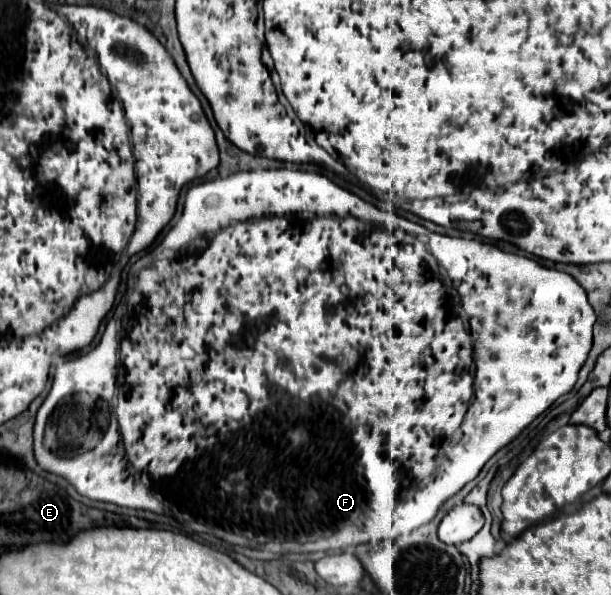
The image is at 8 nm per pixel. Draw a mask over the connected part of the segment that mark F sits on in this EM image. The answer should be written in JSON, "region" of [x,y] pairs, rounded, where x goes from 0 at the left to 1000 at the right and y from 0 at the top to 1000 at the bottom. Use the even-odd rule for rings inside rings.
{"region":[[[483,284],[394,287],[368,301],[352,301],[352,304],[316,311],[306,321],[303,351],[300,351],[296,368],[270,395],[260,418],[264,422],[290,418],[290,422],[277,435],[250,439],[231,459],[229,454],[213,459],[208,479],[221,482],[227,461],[224,482],[201,503],[201,513],[195,516],[191,529],[175,543],[165,576],[149,593],[119,600],[93,617],[93,627],[87,630],[83,664],[70,674],[61,694],[61,704],[57,704],[57,724],[54,724],[57,771],[70,788],[106,802],[133,832],[146,839],[175,842],[175,845],[188,845],[188,849],[214,852],[214,855],[244,855],[254,862],[267,862],[267,849],[270,849],[270,859],[290,869],[296,866],[296,879],[309,882],[319,896],[345,896],[375,913],[388,913],[388,892],[401,899],[404,906],[421,909],[421,916],[408,916],[408,919],[424,919],[424,923],[430,923],[434,913],[463,913],[463,909],[506,913],[506,909],[519,909],[538,899],[561,896],[558,906],[548,903],[552,913],[545,913],[552,916],[545,923],[558,923],[565,916],[646,906],[660,892],[673,892],[673,889],[682,889],[702,879],[715,866],[728,839],[745,832],[745,825],[751,825],[761,812],[774,808],[784,798],[787,785],[820,751],[827,751],[836,738],[843,738],[882,694],[889,694],[899,681],[905,681],[918,664],[938,654],[938,647],[944,644],[948,620],[954,617],[964,597],[964,587],[967,587],[974,526],[961,506],[957,489],[948,486],[948,476],[935,462],[918,459],[912,452],[895,452],[869,432],[863,435],[853,429],[823,425],[820,418],[800,408],[705,392],[682,375],[673,375],[666,368],[656,368],[656,365],[646,365],[646,361],[637,361],[617,351],[614,345],[594,338],[591,331],[552,314],[545,304],[538,304],[535,297],[522,291],[502,291],[502,287],[483,287]],[[316,513],[322,516],[322,529],[300,529],[300,519],[309,519],[309,516],[316,519]],[[542,627],[561,627],[561,640],[555,640],[555,661],[548,661],[548,674],[555,674],[555,687],[548,687],[548,681],[542,681],[542,674],[529,667],[529,708],[522,708],[522,674],[516,674],[516,667],[522,667],[522,647],[535,647],[529,634],[542,634]],[[136,657],[142,661],[159,657],[165,671],[172,671],[175,677],[185,677],[188,691],[182,687],[182,694],[188,694],[191,711],[185,704],[182,714],[175,714],[175,728],[169,728],[169,738],[139,761],[113,765],[110,758],[106,765],[100,751],[74,755],[74,714],[77,714],[83,691],[106,664],[136,661]],[[588,708],[614,708],[614,718],[620,718],[620,724],[630,731],[633,755],[650,758],[650,771],[660,782],[673,782],[669,788],[673,792],[682,788],[682,795],[702,795],[705,808],[686,818],[676,839],[646,842],[633,852],[607,855],[604,822],[601,815],[594,815],[594,802],[591,802],[594,785],[588,785],[591,782],[588,775],[594,775],[594,755],[591,755],[594,734],[601,734],[588,728]],[[355,748],[365,748],[365,758],[362,755],[358,761],[342,758],[342,751],[355,751]],[[208,782],[214,792],[234,795],[241,798],[241,805],[254,805],[254,822],[260,822],[260,835],[267,845],[254,839],[247,825],[237,825],[224,815],[221,802],[208,792]]]}

